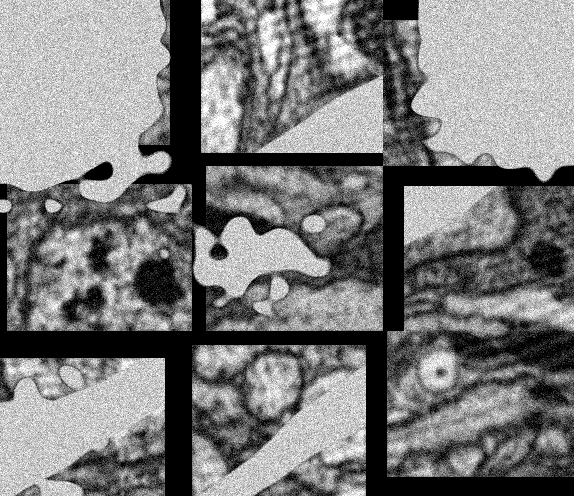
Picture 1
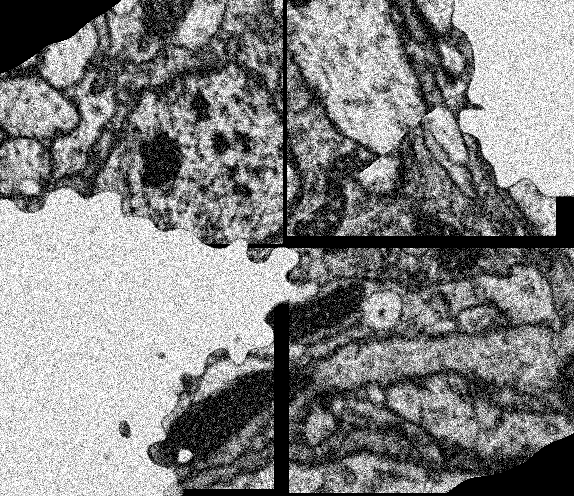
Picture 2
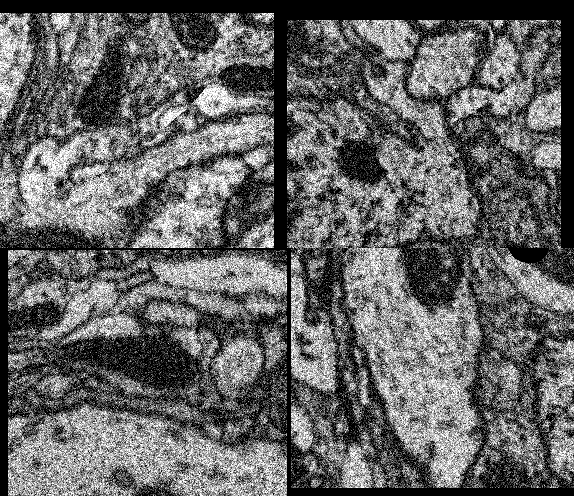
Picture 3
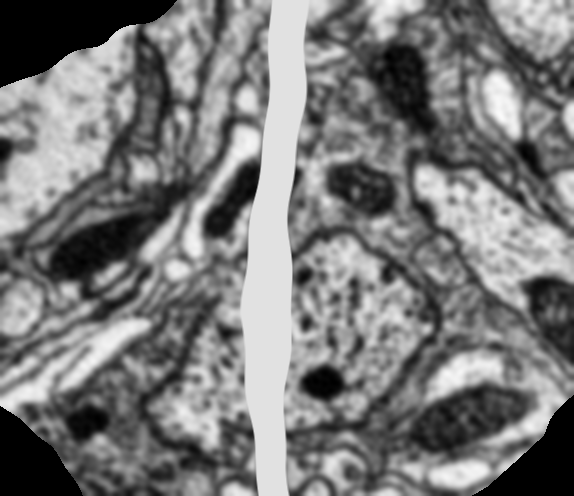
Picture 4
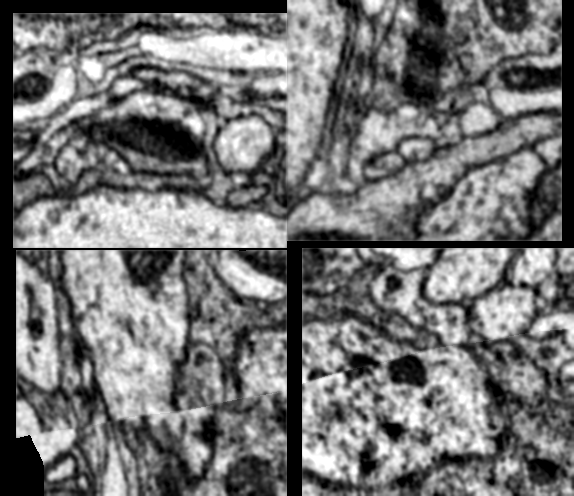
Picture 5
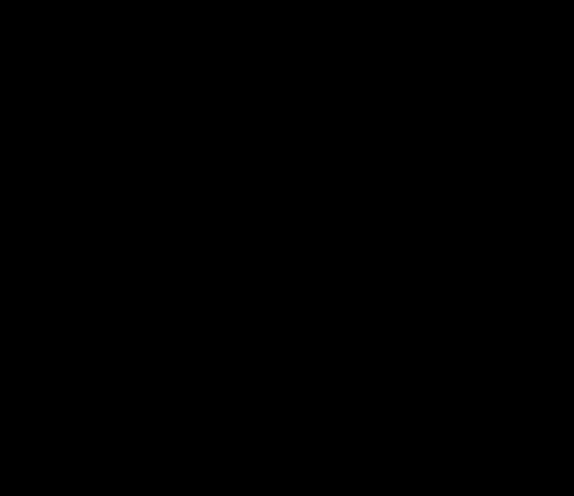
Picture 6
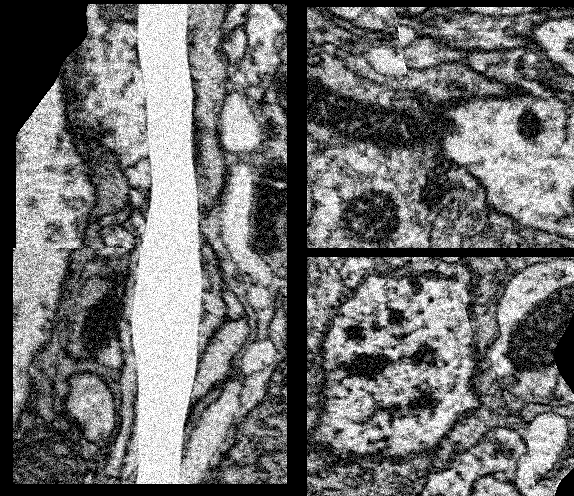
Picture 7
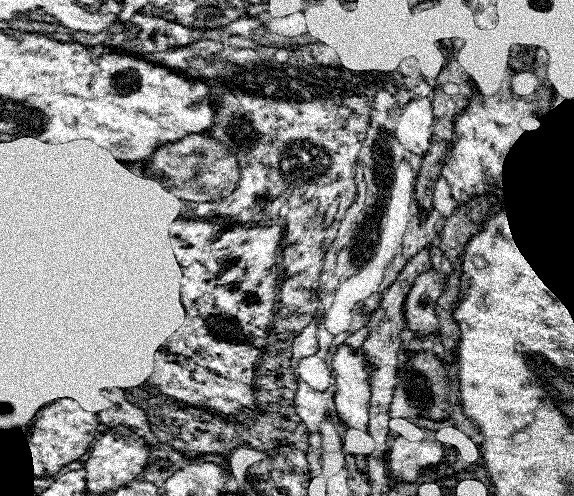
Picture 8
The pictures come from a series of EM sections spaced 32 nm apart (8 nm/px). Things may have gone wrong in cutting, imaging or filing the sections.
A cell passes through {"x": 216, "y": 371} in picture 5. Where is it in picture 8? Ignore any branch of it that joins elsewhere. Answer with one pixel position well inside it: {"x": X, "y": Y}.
{"x": 202, "y": 168}

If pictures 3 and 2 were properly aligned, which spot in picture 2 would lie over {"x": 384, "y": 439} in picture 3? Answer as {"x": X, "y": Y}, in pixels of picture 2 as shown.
{"x": 428, "y": 91}

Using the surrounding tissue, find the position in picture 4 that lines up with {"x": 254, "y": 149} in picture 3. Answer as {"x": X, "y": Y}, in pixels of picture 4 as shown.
{"x": 189, "y": 122}

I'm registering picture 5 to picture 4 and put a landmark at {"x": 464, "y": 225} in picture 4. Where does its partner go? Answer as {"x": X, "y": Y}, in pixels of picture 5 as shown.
{"x": 158, "y": 400}

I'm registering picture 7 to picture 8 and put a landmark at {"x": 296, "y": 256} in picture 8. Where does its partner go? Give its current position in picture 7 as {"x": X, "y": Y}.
{"x": 337, "y": 293}

